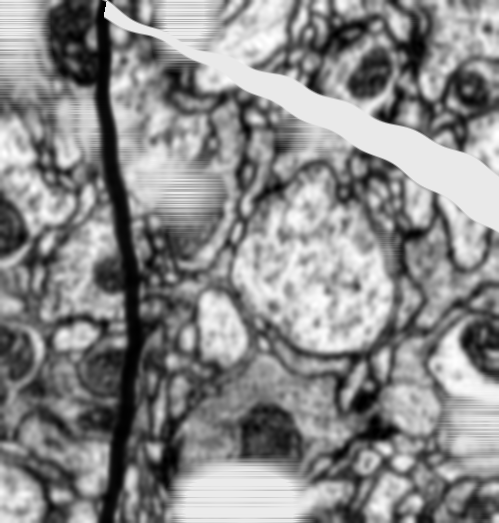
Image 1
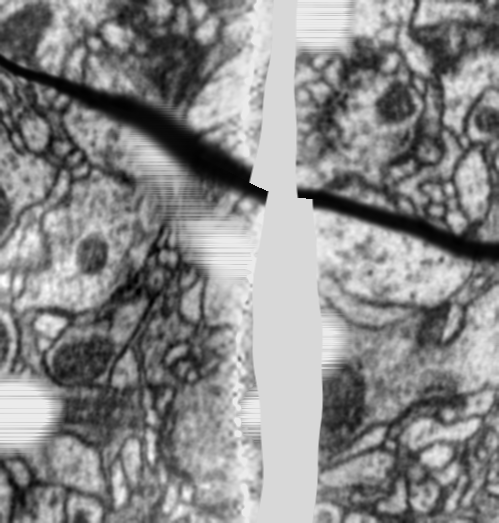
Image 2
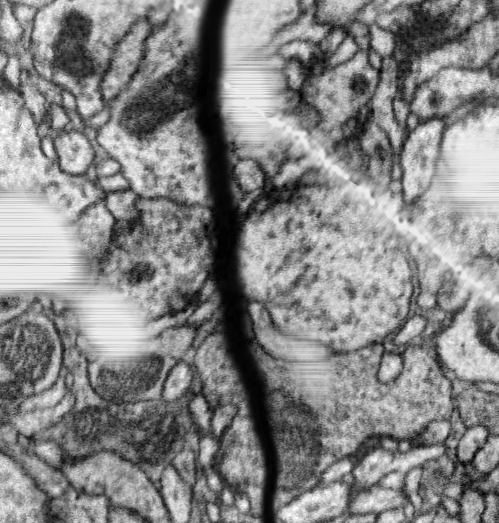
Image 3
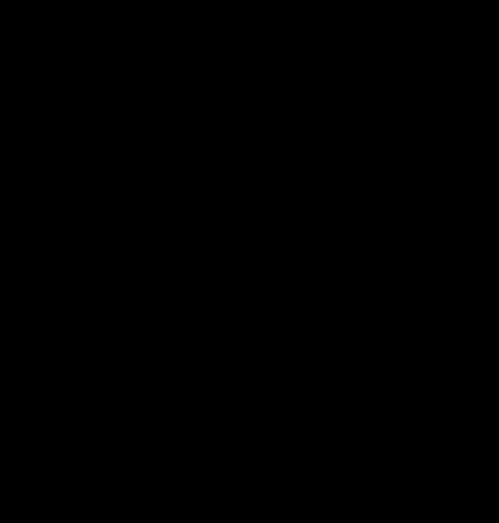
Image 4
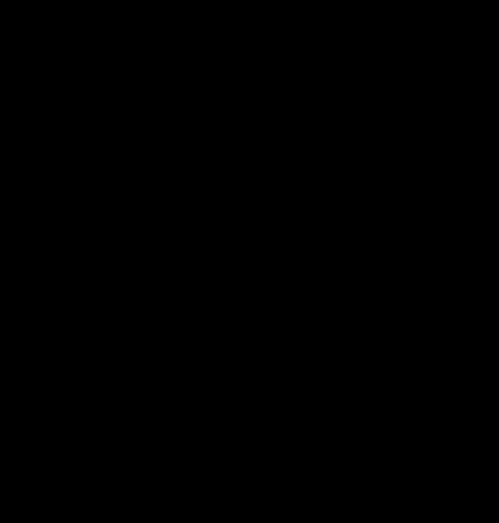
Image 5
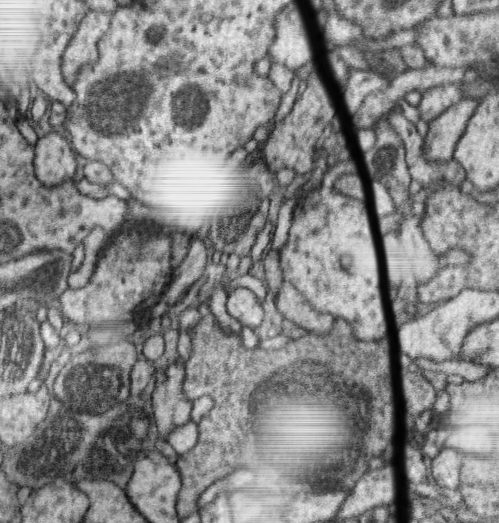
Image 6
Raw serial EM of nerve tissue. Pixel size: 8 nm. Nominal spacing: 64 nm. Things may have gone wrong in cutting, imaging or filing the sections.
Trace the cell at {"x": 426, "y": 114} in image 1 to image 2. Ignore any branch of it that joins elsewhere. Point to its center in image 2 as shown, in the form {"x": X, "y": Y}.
{"x": 429, "y": 152}

